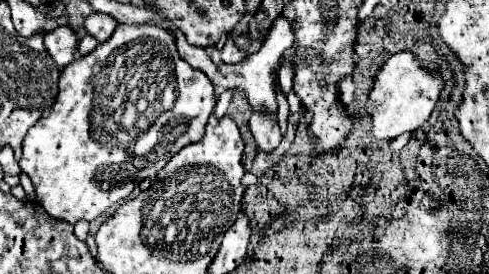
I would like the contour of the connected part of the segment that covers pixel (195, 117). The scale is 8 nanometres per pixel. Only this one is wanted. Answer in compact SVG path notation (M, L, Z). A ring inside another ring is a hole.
M119 23L115 33L99 43L91 53L83 55L81 59L75 59L71 65L67 65L59 77L59 95L57 95L57 101L51 109L51 113L47 117L43 117L39 123L35 123L27 137L23 139L23 157L19 161L21 165L21 171L27 173L35 185L35 193L37 193L37 201L43 205L43 209L51 215L51 217L57 217L57 219L63 219L67 223L77 223L79 219L85 219L85 221L93 221L97 219L101 213L105 213L111 205L115 205L117 201L121 199L127 199L131 195L131 191L147 177L155 177L159 173L159 169L185 145L193 143L193 141L199 141L205 133L205 125L207 125L207 119L209 115L213 113L215 109L215 93L213 93L213 83L209 81L209 77L199 71L199 69L193 69L187 61L183 61L177 53L177 45L175 45L175 37L169 29L163 29L161 25L123 25ZM159 81L169 81L169 91L163 93L163 89L159 89Z

